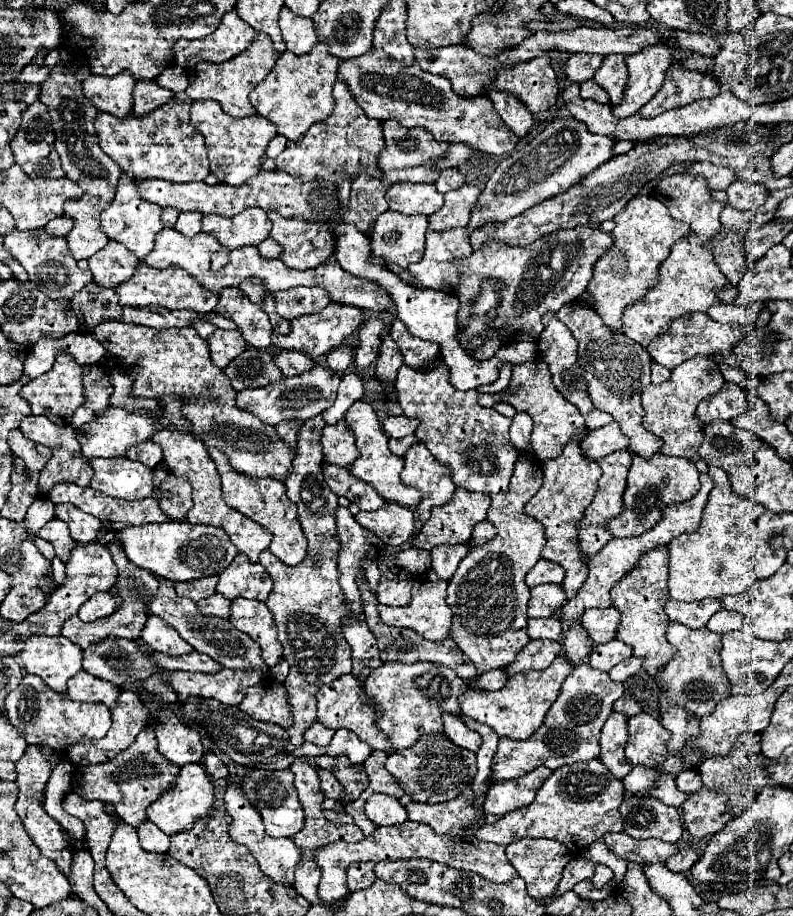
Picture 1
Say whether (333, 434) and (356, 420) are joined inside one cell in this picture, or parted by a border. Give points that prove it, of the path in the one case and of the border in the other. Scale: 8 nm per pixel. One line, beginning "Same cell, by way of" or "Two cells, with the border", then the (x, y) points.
Two cells, with the border (344, 419), (349, 431), (353, 433), (356, 448), (359, 452), (357, 459), (347, 468)

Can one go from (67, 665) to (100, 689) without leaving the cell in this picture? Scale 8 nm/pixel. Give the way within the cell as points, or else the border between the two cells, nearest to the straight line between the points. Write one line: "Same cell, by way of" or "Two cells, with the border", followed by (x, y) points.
Two cells, with the border (66, 693), (67, 683), (69, 682), (69, 679), (71, 679), (71, 677), (74, 677), (79, 671), (83, 670)

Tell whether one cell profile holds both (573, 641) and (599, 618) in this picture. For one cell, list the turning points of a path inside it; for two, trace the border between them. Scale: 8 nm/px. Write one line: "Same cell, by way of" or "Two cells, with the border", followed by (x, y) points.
Two cells, with the border (579, 621), (580, 624), (583, 626), (583, 629), (587, 631), (587, 635), (589, 635), (589, 637), (596, 644)

